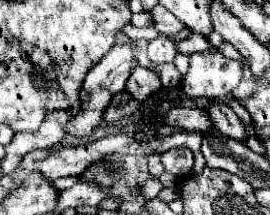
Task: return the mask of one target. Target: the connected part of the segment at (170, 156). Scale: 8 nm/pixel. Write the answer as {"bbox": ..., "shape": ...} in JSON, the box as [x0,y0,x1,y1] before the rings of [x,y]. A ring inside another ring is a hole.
{"bbox":[160,147,194,177],"shape":[[[186,147],[170,149],[160,155],[160,158],[165,170],[177,177],[188,175],[194,165],[193,153],[190,153],[190,149],[186,149]]]}

